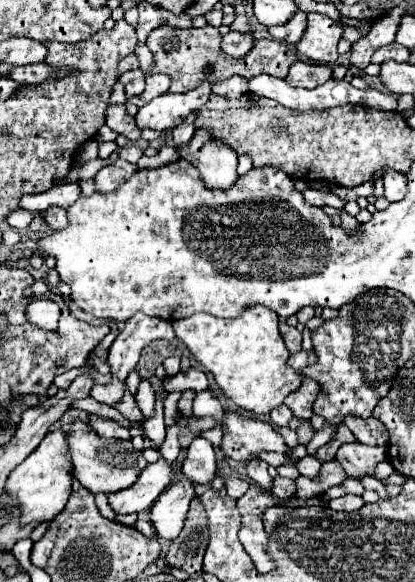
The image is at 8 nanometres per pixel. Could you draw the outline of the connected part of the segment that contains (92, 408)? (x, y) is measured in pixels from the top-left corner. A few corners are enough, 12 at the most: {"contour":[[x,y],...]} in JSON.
{"contour":[[91,396],[75,401],[72,408],[89,414],[110,418],[118,424],[131,422],[109,405]]}

